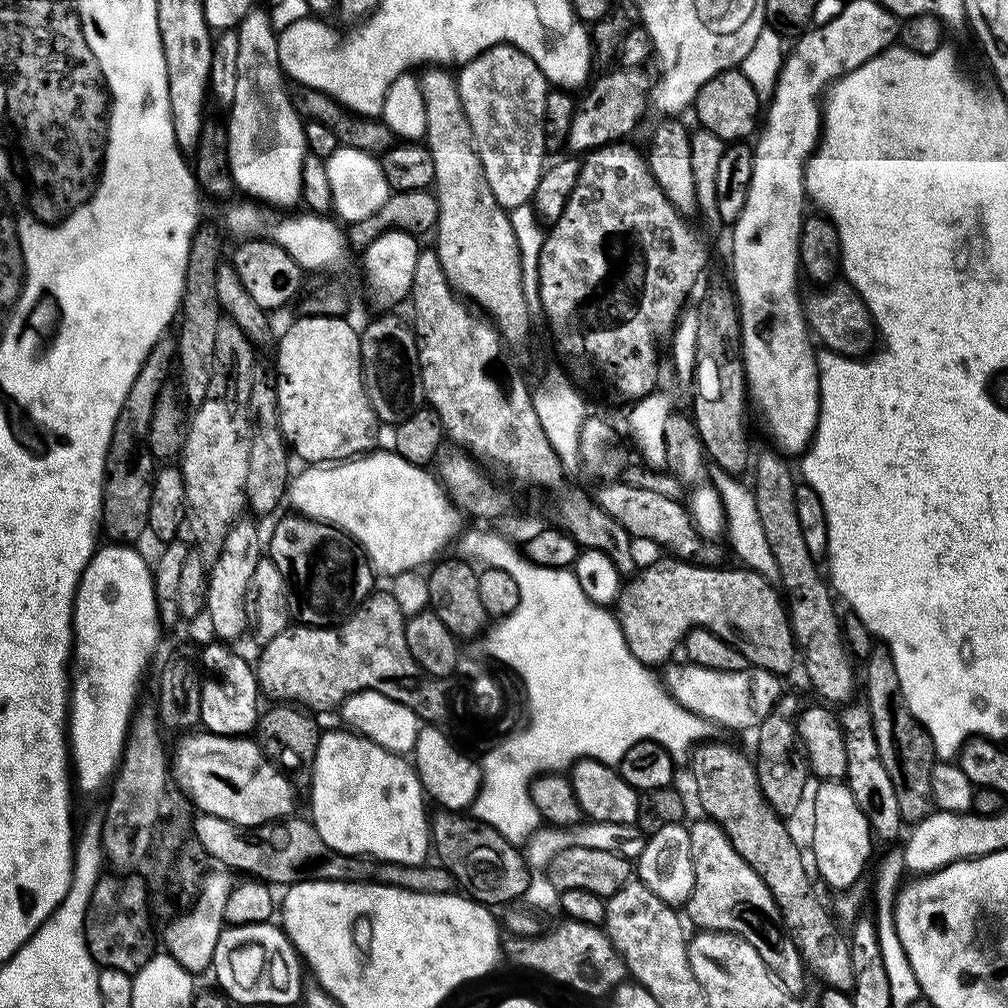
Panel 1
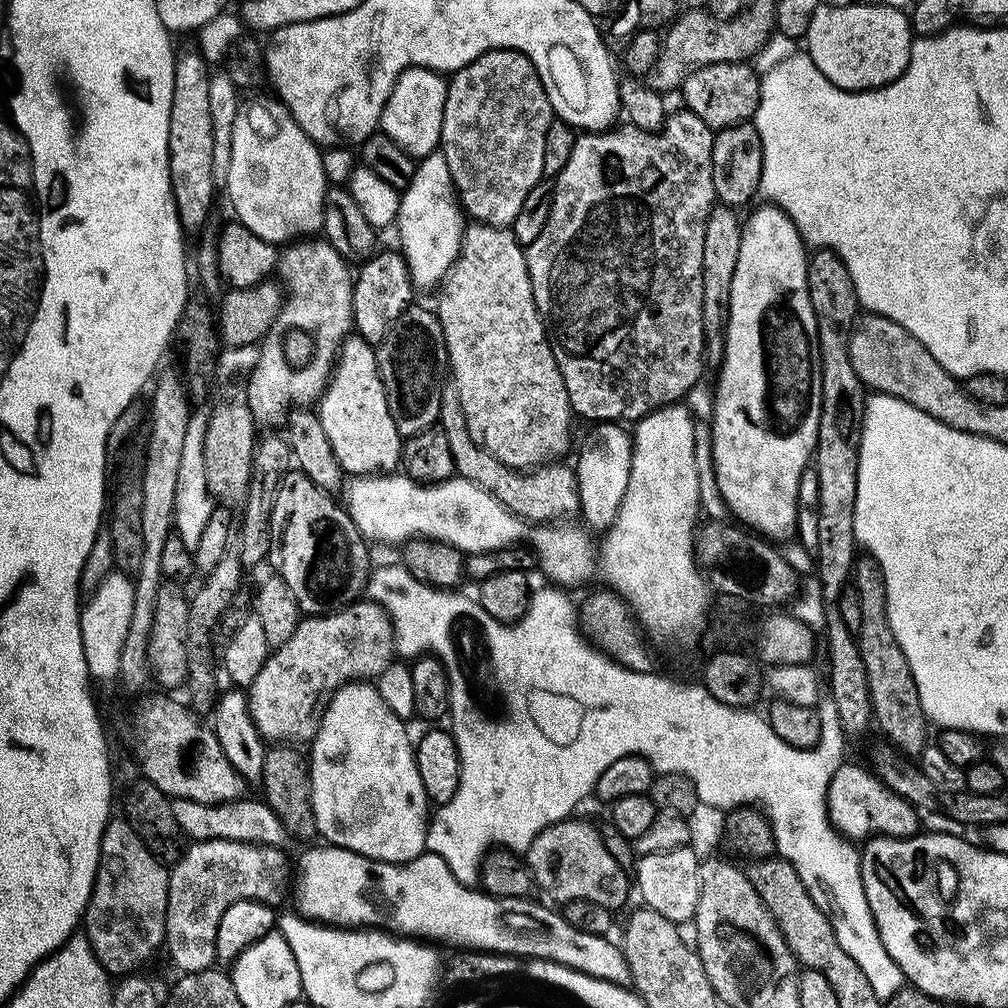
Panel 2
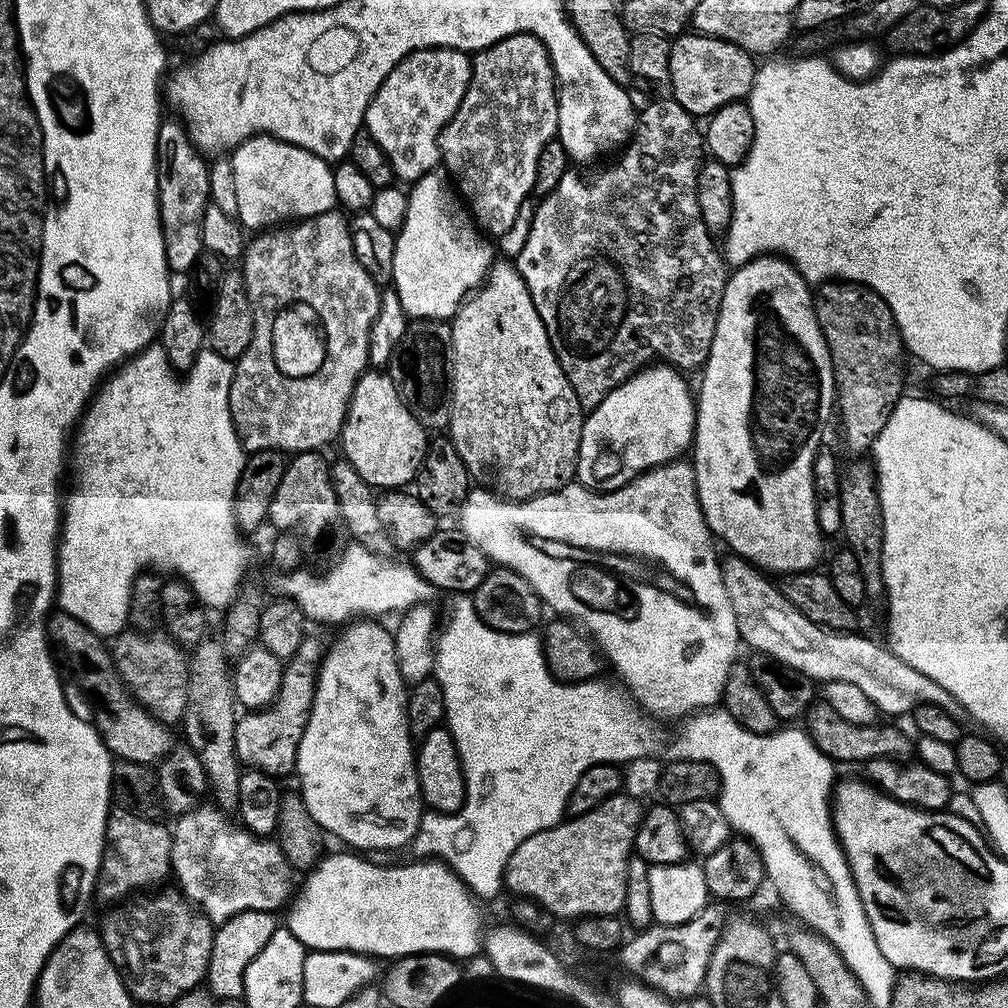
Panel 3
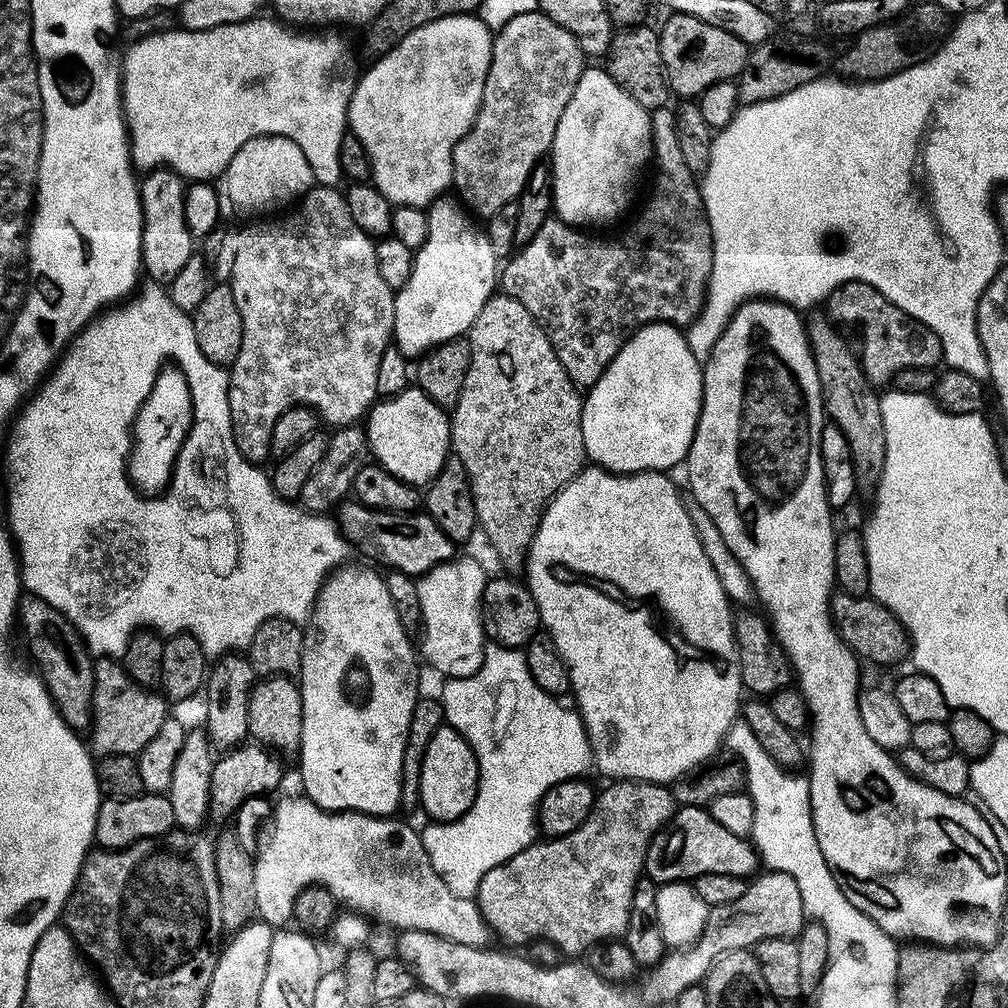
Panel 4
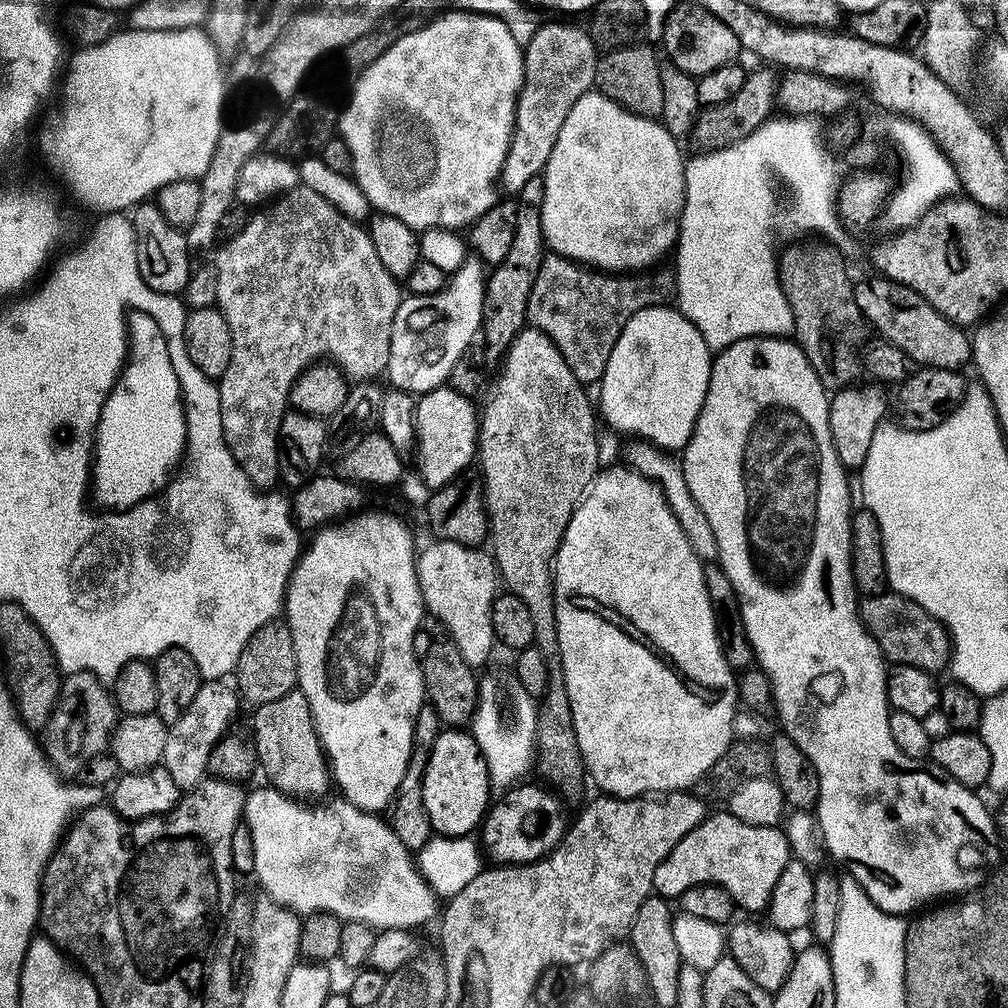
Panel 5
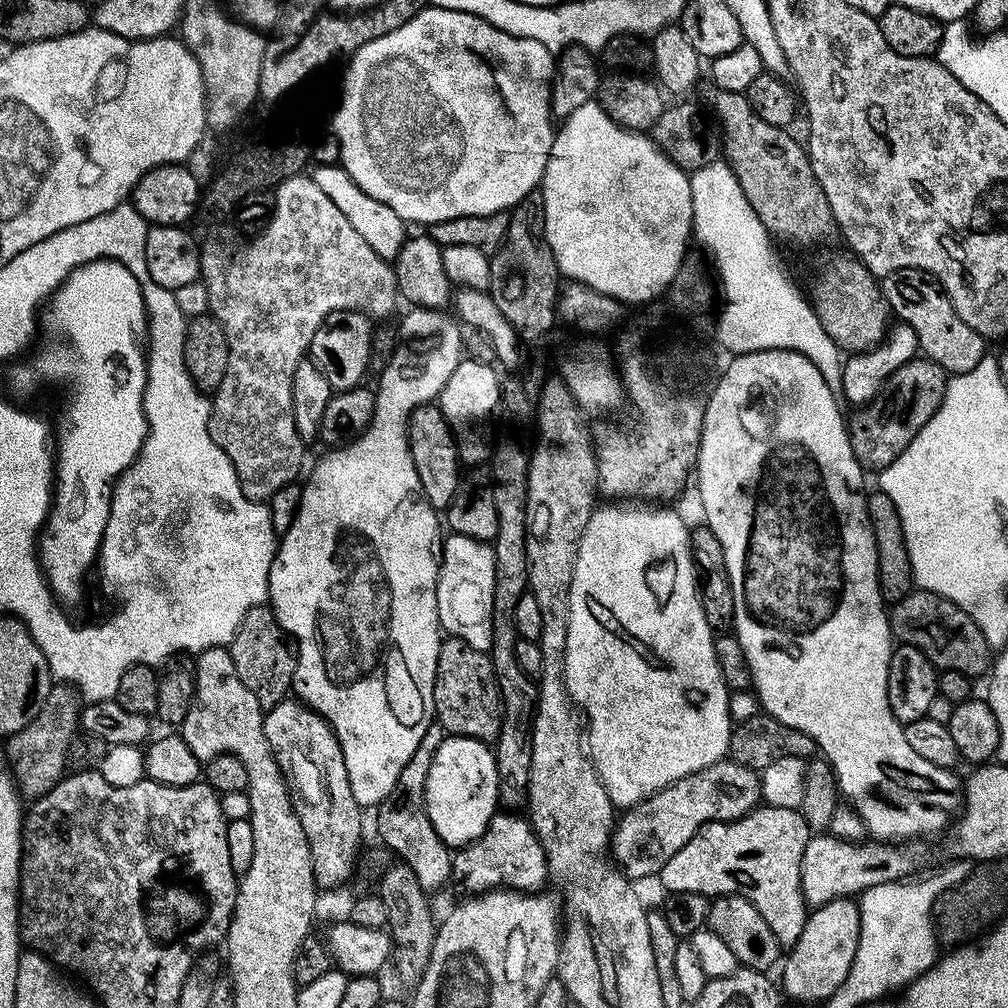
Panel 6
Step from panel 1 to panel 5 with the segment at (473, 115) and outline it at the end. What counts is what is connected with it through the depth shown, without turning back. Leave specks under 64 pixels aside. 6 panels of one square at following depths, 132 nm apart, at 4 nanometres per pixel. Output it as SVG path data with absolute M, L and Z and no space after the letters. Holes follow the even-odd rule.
M556 20L553 24L542 23L524 48L524 85L516 100L516 129L512 132L512 145L506 154L504 168L500 172L499 183L508 194L519 193L530 178L541 175L548 164L550 150L558 142L558 130L566 122L566 114L596 84L596 61L598 49L587 27L563 24Z

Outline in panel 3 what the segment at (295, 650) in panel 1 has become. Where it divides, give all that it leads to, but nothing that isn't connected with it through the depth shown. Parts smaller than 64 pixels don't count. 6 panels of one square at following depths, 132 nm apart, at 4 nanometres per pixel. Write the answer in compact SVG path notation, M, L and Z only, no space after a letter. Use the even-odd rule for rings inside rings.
M312 634L305 635L302 646L298 646L298 654L284 664L284 677L276 699L268 707L249 711L237 719L234 746L236 757L245 769L264 772L273 778L291 777L295 773L298 746L310 718L316 677L325 651L325 641Z

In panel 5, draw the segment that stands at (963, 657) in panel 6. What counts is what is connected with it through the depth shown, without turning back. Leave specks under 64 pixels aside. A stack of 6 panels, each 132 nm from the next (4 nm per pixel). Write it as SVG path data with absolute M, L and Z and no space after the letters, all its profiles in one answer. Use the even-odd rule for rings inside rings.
M885 590L876 596L864 596L858 607L860 618L864 621L865 628L876 637L885 661L918 666L930 673L935 673L936 668L942 667L943 664L945 667L949 663L952 641L948 629L918 602L899 596L897 592Z

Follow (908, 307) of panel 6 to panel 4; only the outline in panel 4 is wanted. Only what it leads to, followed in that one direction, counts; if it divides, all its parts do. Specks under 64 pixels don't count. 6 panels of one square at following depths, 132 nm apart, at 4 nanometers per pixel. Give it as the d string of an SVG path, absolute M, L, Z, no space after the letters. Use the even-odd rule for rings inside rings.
M850 281L838 286L829 293L826 306L829 312L827 315L837 325L853 324L854 327L860 328L860 336L864 339L864 349L861 347L858 352L860 364L873 385L881 386L880 384L886 383L887 380L889 383L902 368L932 368L936 363L941 363L944 347L941 346L938 337L925 324L920 324L912 316L907 316L901 308L891 304L881 292L866 282Z

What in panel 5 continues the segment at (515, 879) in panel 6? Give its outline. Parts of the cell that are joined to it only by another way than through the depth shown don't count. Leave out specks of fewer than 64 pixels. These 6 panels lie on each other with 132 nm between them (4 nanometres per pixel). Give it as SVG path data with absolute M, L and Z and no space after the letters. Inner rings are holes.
M525 782L513 783L511 787L509 787L512 789L510 789L497 804L495 801L495 803L489 807L488 811L484 814L482 829L478 834L479 843L482 845L487 859L489 856L489 858L492 859L489 861L495 862L500 866L506 864L529 864L532 860L541 860L560 845L560 840L566 831L563 804L565 801L561 799L551 787L545 786L543 783L540 783L541 785L524 783Z

